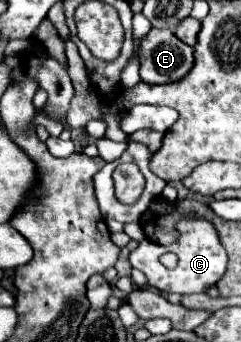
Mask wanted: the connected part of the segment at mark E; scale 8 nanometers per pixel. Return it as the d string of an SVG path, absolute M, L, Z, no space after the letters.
M152 28L138 48L140 78L146 84L166 84L184 78L194 56L192 46L174 36L172 30Z

